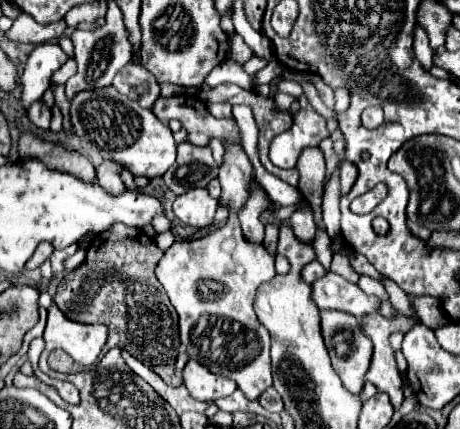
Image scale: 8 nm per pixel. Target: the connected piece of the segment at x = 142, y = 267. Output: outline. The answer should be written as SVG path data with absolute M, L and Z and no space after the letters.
M114 224L106 232L100 232L94 236L86 250L86 260L82 266L72 270L64 276L64 280L58 284L56 292L56 306L74 322L100 322L108 326L108 342L104 352L110 348L122 348L128 350L132 356L142 360L148 368L152 368L166 384L174 382L174 362L178 354L178 314L174 312L174 306L170 304L164 288L158 284L158 278L154 276L154 268L158 260L164 256L164 252L156 246L152 238L148 238L140 228L130 228L126 224Z

